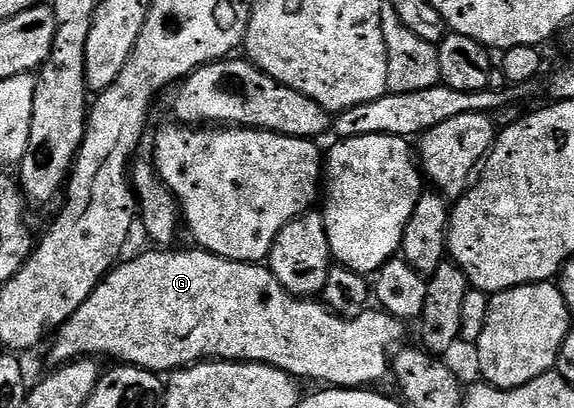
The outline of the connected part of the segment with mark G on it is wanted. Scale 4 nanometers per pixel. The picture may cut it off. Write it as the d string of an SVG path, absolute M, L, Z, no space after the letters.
M192 250L193 252L157 251L161 252L145 252L142 256L135 257L134 260L127 261L128 259L126 259L114 266L101 279L101 283L95 286L95 290L87 298L87 302L83 302L83 306L79 306L79 310L75 310L75 314L71 314L71 318L56 329L57 341L54 342L53 349L49 352L50 365L60 366L74 360L99 358L100 355L103 355L110 356L113 362L120 362L122 365L133 365L158 374L172 374L179 368L187 368L190 364L196 364L203 360L239 360L251 364L270 364L279 370L288 372L290 376L301 382L304 382L304 380L322 380L322 385L325 386L359 389L376 385L373 384L376 380L381 380L384 376L388 377L390 375L391 353L404 341L401 339L405 336L406 328L406 325L398 320L396 316L391 316L384 310L376 310L377 312L366 310L357 313L352 318L342 316L340 312L333 311L332 308L318 302L316 299L292 296L279 282L279 278L275 278L273 271L261 262L240 264L234 260L224 260L221 256L212 256L204 250Z

